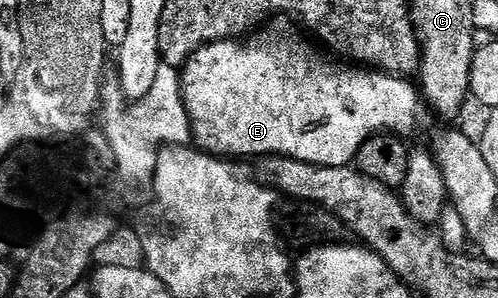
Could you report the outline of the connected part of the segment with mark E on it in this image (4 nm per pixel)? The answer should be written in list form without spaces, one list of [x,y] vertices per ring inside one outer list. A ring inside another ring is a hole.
[[[275,19],[266,27],[252,32],[246,39],[215,41],[211,45],[198,49],[181,69],[183,106],[187,109],[187,117],[191,120],[194,144],[200,150],[212,155],[218,155],[223,159],[239,159],[235,157],[255,157],[254,159],[291,157],[293,160],[301,160],[305,163],[320,165],[321,167],[341,168],[343,166],[350,166],[354,162],[356,155],[358,155],[359,148],[375,134],[394,133],[396,135],[408,135],[407,133],[413,132],[418,127],[421,93],[412,82],[412,86],[407,82],[410,80],[390,73],[368,71],[366,68],[356,67],[354,64],[344,63],[339,59],[332,59],[318,44],[315,44],[315,46],[310,45],[310,43],[315,44],[308,40],[304,30],[298,24],[292,23],[287,19]]]

